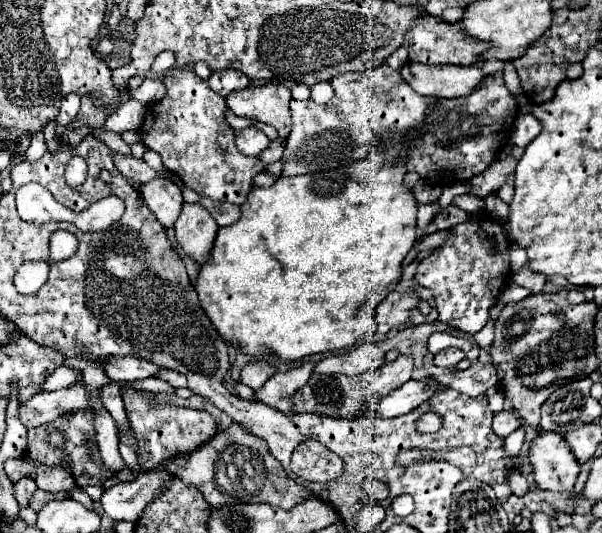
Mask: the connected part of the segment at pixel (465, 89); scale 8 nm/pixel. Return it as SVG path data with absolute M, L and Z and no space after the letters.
M404 64L400 68L402 78L408 86L422 94L434 98L466 98L484 80L478 66L428 66L428 64Z

